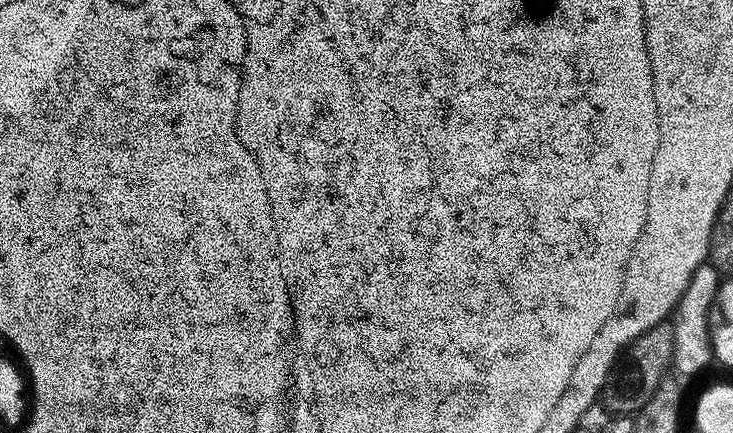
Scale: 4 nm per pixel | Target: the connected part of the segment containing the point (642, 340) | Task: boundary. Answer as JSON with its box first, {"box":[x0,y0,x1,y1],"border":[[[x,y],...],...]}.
{"box":[602,327,675,417],"border":[[[671,327],[652,328],[645,336],[639,336],[612,369],[602,393],[602,404],[617,417],[635,417],[651,402],[659,390],[659,384],[669,375],[675,353],[675,334]]]}

